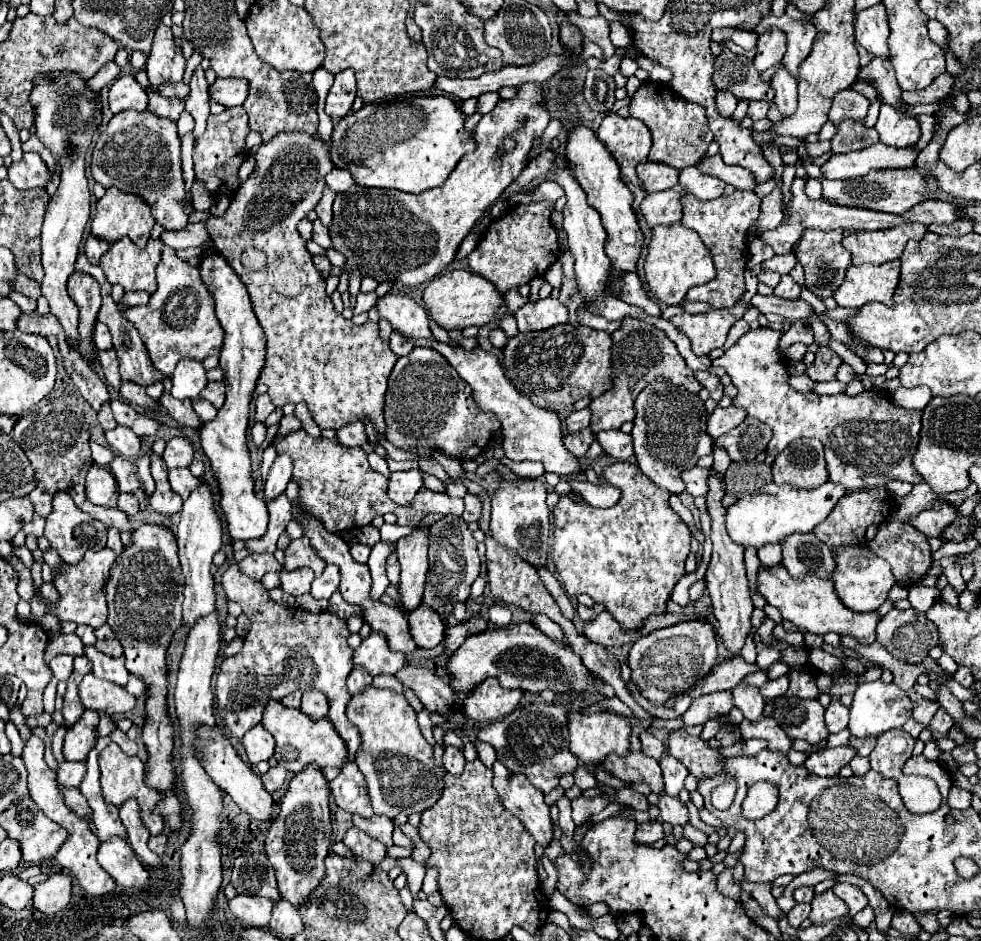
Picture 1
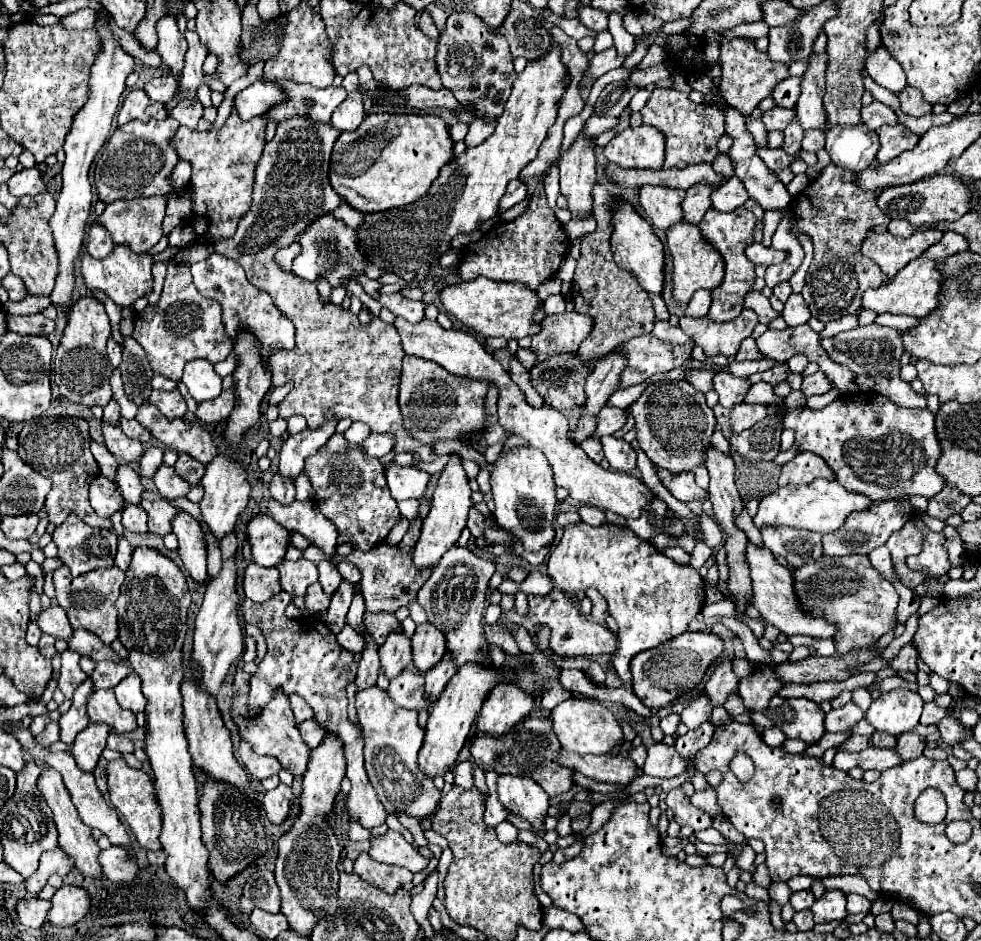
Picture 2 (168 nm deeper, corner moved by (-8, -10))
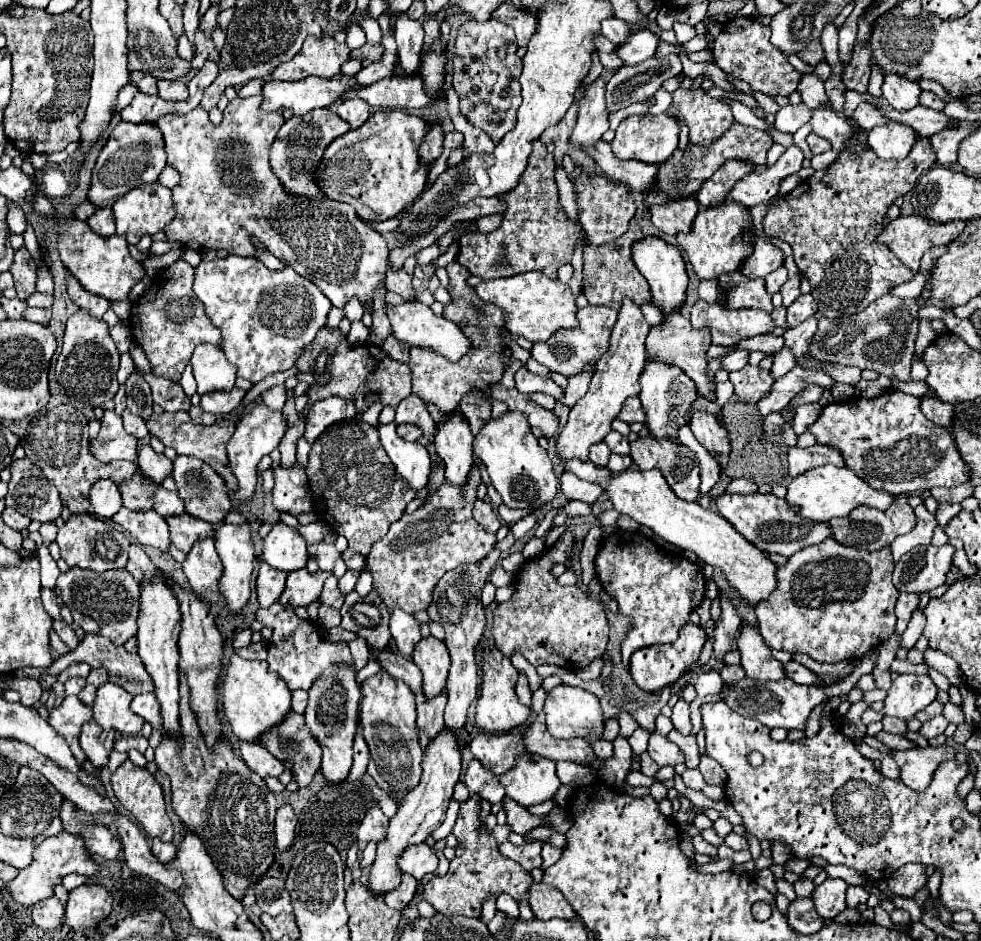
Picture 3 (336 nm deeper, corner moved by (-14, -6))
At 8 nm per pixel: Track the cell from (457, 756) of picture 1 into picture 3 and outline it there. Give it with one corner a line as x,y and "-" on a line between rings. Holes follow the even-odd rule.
472,760
468,764
464,782
466,782
470,794
480,794
484,800
488,800
492,804
496,804
504,798
504,790
502,790
498,776
490,774
490,770
482,768
482,764
478,760

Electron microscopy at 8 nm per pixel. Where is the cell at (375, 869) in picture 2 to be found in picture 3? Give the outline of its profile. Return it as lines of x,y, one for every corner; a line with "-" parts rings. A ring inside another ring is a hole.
402,872
402,882
400,882
400,886
394,888
394,890
388,890
388,892
384,894
384,900
386,900
386,904
388,904
390,908
402,910
404,906
410,904
410,900
412,900
414,894
416,894
416,890
418,890
416,878
410,876
410,874
406,874
406,872

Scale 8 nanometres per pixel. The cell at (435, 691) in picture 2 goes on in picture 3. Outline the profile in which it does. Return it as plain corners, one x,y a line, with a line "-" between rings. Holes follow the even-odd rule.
446,688
442,690
442,694
418,704
418,728
424,728
430,738
434,738
444,726
444,708
446,708

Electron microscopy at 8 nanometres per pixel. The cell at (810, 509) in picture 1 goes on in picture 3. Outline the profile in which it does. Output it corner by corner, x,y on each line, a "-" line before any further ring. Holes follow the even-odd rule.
822,466
822,468
810,470
810,472
794,478
788,486
786,502
790,502
790,506
794,506
798,514
802,514
802,518
808,518
814,522
830,522
832,518
846,518
854,508
858,508
862,504
866,504
870,508
886,510
894,502
894,496
890,496
884,490
870,488
864,480
860,480
856,474
852,474
852,470
848,470
846,466
844,468

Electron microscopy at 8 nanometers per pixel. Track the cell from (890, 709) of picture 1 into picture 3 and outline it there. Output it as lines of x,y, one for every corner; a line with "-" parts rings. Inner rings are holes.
900,674
888,690
882,714
908,722
936,700
936,692
938,688
930,680
930,676

